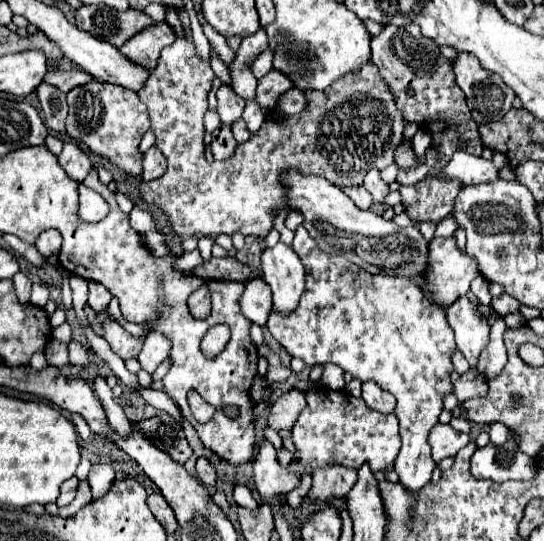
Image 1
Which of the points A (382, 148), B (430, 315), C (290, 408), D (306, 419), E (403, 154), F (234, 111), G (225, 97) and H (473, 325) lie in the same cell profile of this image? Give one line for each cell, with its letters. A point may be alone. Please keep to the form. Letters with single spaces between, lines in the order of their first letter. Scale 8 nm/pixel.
A
B
C
D
E
F G
H

